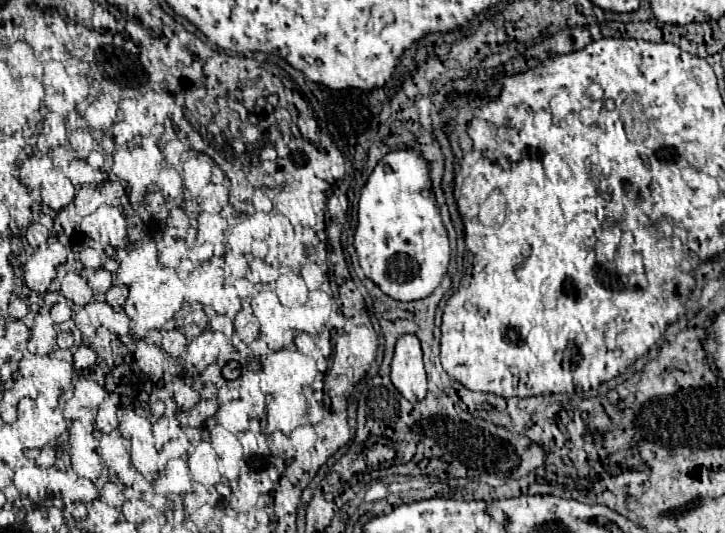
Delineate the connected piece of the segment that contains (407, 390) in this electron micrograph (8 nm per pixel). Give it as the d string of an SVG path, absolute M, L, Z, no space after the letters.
M401 335L397 339L391 361L391 381L407 401L421 401L425 397L427 379L421 363L421 345L415 335Z

